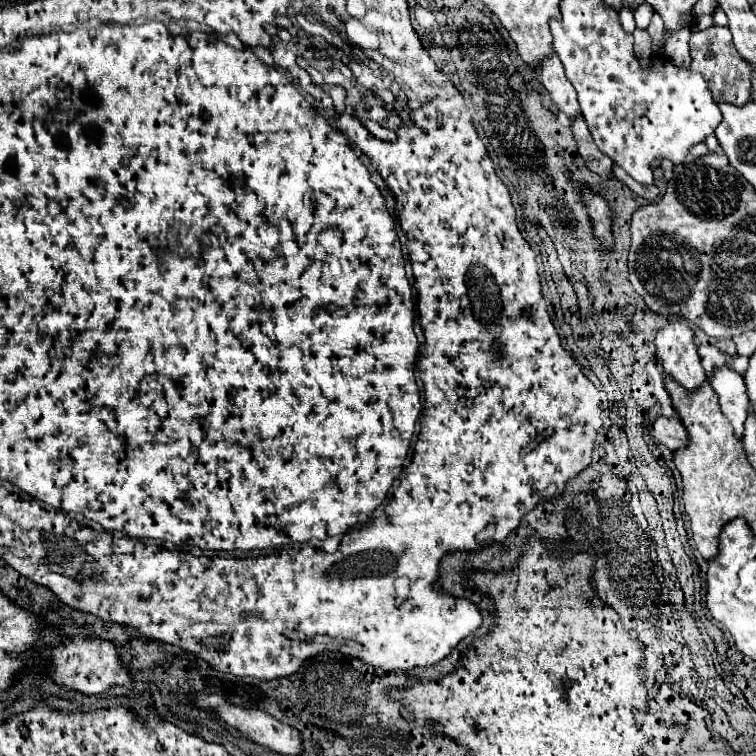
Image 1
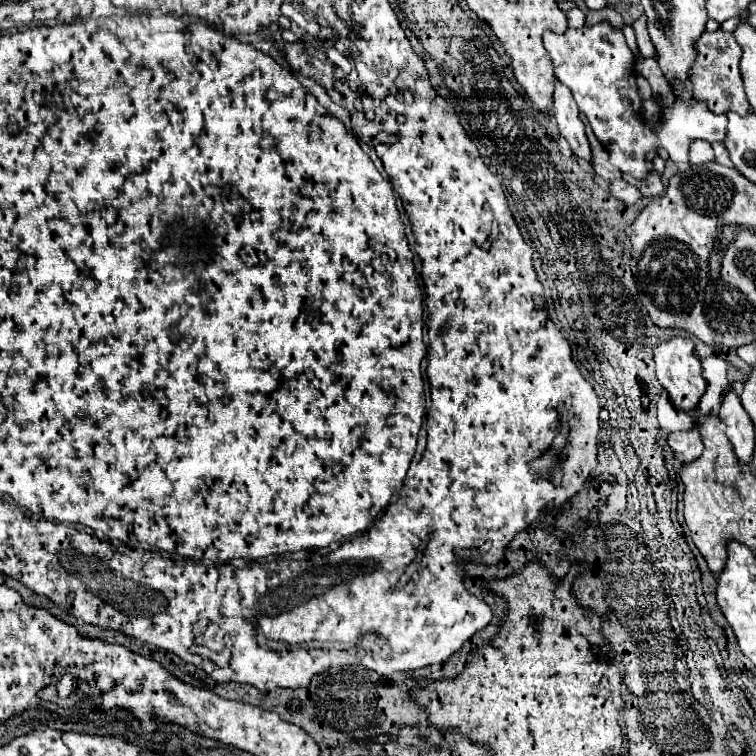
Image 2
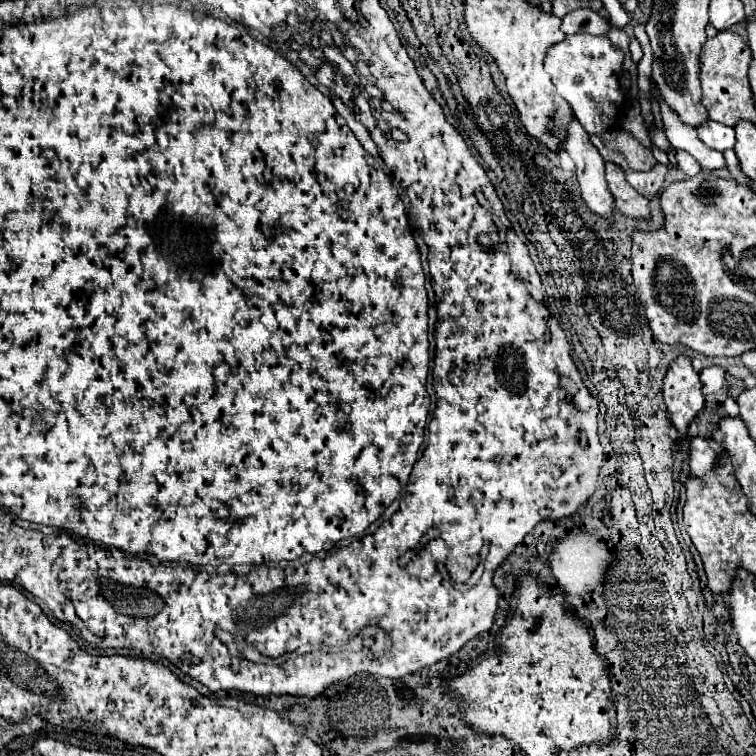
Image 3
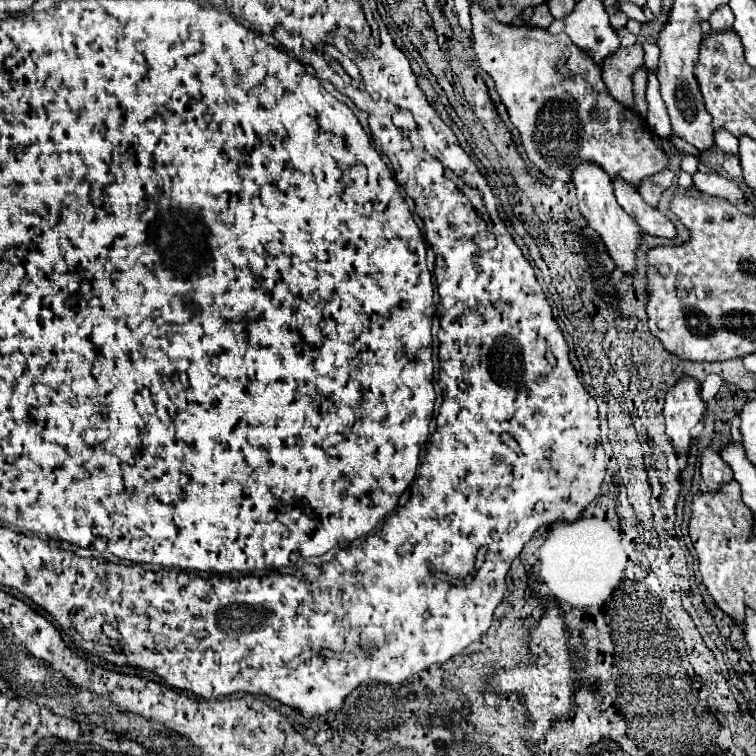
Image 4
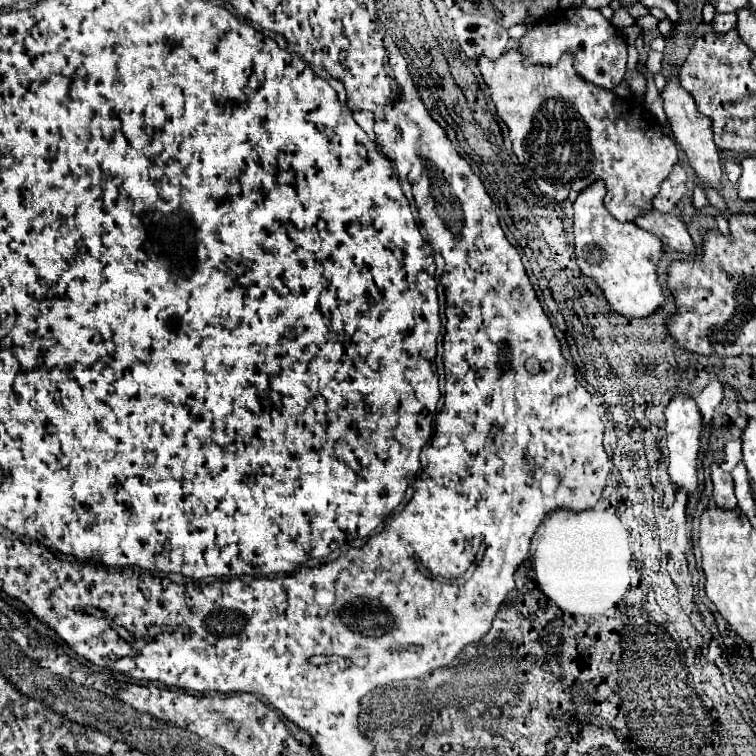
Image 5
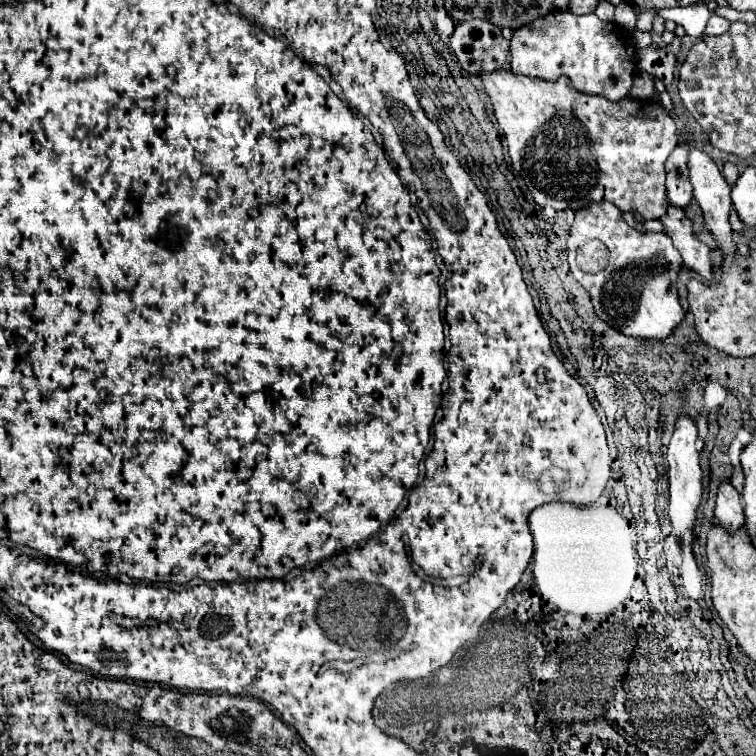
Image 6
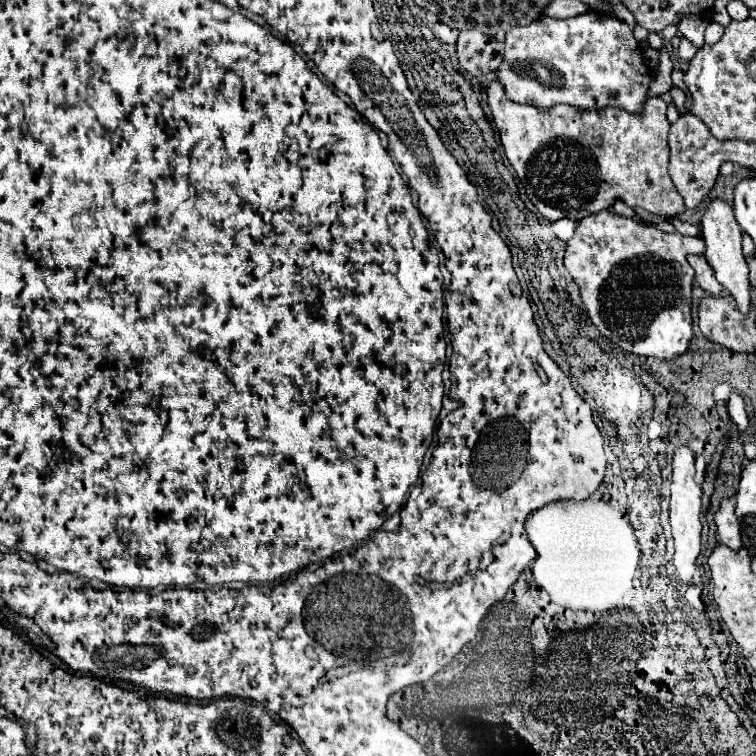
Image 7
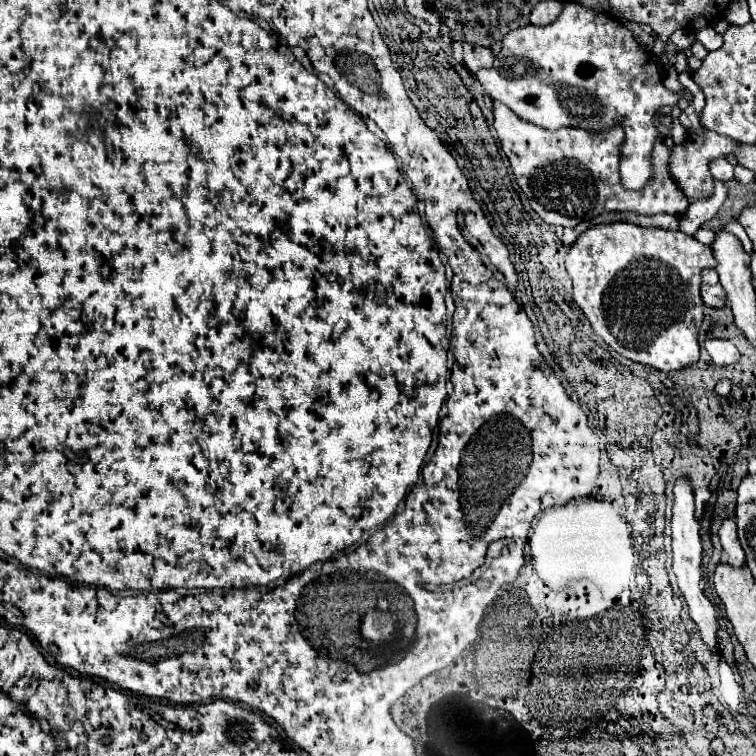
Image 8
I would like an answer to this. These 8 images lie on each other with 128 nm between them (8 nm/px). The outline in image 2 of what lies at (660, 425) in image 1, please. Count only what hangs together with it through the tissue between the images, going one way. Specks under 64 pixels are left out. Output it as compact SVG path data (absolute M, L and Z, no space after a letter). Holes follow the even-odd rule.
M696 428L682 430L682 432L672 432L672 434L668 434L666 442L682 462L696 460L704 450L700 434L698 434Z

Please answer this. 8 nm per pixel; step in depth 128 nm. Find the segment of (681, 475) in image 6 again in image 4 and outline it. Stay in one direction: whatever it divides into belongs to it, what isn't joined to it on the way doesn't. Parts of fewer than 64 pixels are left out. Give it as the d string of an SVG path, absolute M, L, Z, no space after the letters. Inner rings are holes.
M680 378L680 382L668 390L664 404L666 434L678 452L690 448L690 430L702 420L704 410L706 402L694 378Z

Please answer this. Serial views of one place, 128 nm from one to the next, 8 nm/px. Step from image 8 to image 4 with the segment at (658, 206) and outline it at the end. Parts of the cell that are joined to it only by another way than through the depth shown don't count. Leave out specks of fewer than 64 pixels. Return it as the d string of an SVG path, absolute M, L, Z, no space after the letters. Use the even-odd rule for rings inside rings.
M478 2L470 4L470 16L472 48L480 68L494 78L510 120L520 132L526 156L544 176L568 182L572 168L590 160L604 168L612 180L620 176L636 186L646 176L668 166L668 156L654 146L646 122L608 94L600 78L600 66L590 56L584 56L566 34L548 34L548 28L528 24L502 24ZM568 74L580 74L590 80L598 100L592 112L570 106L568 96L558 88Z

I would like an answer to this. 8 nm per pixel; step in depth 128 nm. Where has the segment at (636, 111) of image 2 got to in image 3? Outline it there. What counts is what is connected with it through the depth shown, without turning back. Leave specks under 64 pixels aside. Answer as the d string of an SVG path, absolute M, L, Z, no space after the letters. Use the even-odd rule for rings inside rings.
M568 34L564 42L548 48L544 68L552 76L558 94L572 106L576 118L588 134L606 134L616 122L628 100L620 82L624 66L624 50L614 46L608 36ZM702 122L702 126L696 126L696 132L698 132L698 138L714 148L714 150L720 150L724 152L726 148L734 148L734 128L732 126L724 126L720 122ZM674 150L676 152L676 160L678 160L678 166L680 170L686 174L686 176L696 176L700 172L700 166L698 162L684 150Z

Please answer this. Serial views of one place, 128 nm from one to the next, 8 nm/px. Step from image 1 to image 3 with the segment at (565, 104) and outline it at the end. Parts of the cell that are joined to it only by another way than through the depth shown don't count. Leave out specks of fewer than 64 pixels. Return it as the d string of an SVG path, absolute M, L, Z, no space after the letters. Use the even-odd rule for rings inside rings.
M572 118L572 122L568 124L564 148L576 164L576 176L584 202L594 214L612 220L614 198L604 180L604 160L590 142L588 132L578 124L576 118Z

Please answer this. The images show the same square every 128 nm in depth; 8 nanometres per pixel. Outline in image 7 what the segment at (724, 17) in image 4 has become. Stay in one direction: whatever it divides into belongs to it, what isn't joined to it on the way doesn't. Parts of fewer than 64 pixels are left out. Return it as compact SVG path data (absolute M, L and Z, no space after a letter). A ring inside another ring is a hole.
M710 22L710 26L706 28L706 44L716 44L724 34L724 26L718 22Z

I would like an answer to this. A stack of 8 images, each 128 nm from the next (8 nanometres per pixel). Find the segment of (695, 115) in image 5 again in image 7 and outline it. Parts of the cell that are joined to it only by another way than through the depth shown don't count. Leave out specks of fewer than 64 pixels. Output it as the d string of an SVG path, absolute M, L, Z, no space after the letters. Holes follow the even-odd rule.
M722 198L708 200L708 208L702 216L702 238L706 242L706 260L714 268L718 282L736 298L740 312L748 312L750 306L750 280L748 280L748 264L742 254L742 230L734 218L732 206Z

